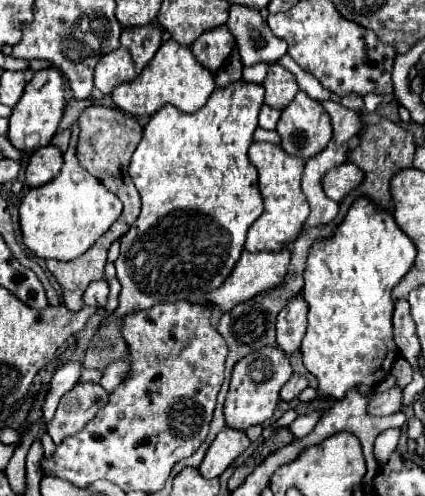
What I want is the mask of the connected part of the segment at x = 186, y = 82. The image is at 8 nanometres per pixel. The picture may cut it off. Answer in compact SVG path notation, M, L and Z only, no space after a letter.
M169 39L159 47L151 63L141 71L141 75L137 75L133 81L115 87L111 99L121 111L129 115L153 115L165 103L171 103L181 111L193 113L205 105L213 89L215 77L207 69L203 69L203 65L193 57L191 49Z

